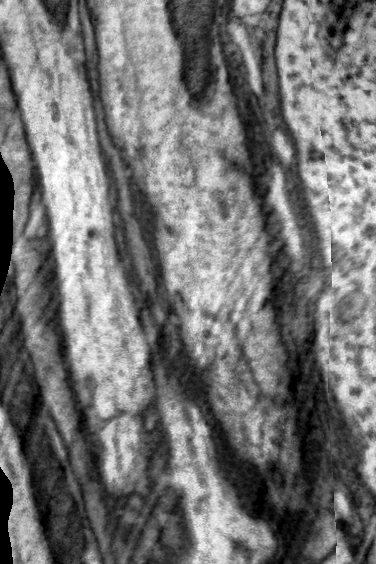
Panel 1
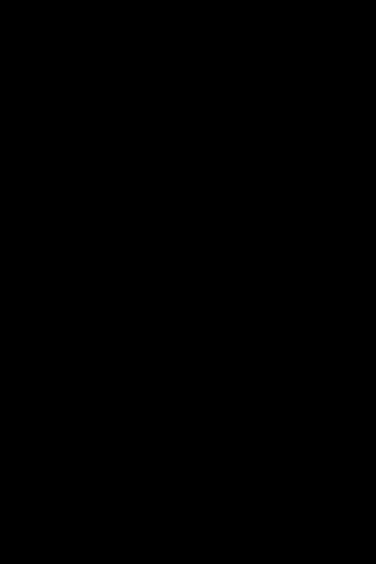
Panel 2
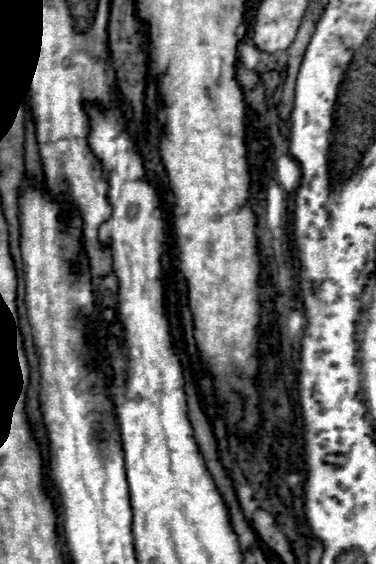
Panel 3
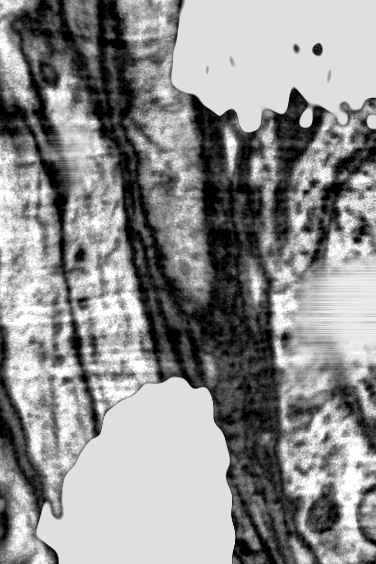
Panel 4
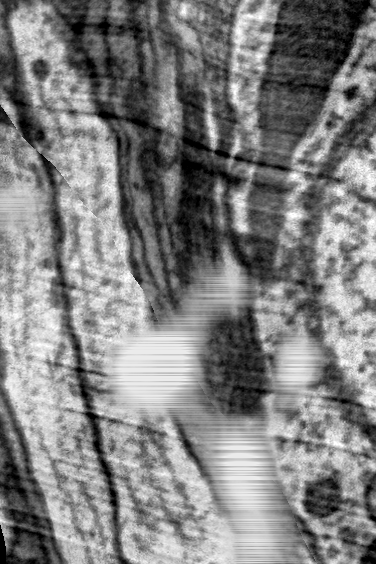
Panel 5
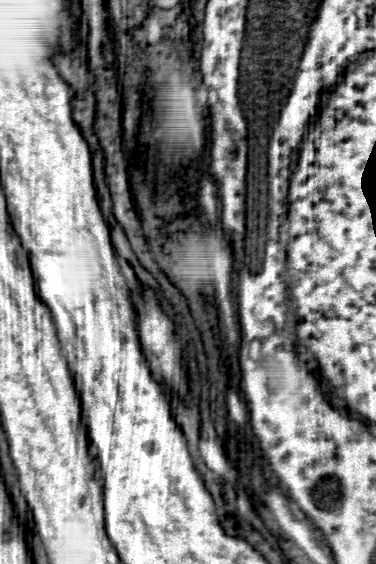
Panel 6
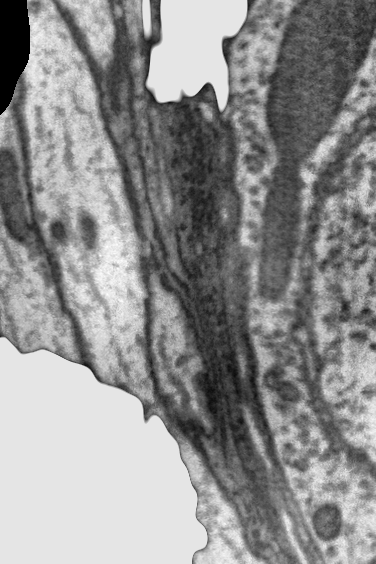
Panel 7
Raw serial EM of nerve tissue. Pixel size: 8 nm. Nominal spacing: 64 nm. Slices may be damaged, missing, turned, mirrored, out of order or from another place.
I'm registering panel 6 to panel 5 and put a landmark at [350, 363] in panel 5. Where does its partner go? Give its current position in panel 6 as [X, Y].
[337, 347]

